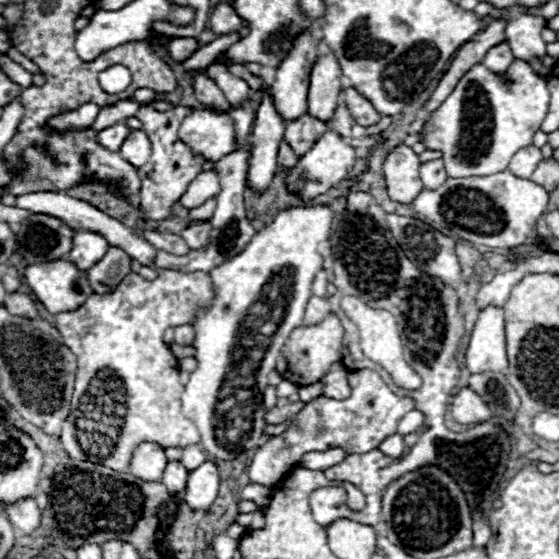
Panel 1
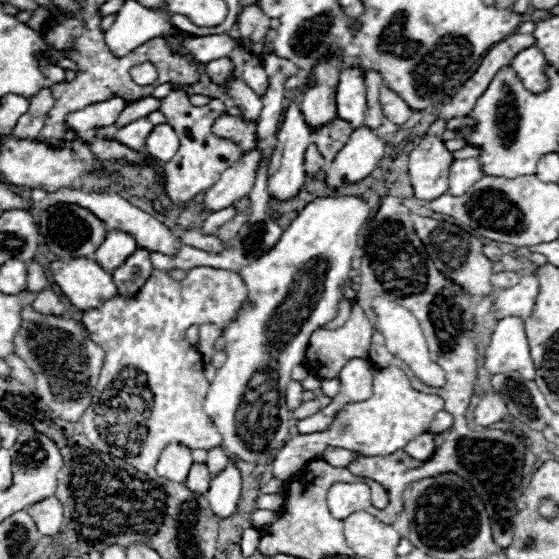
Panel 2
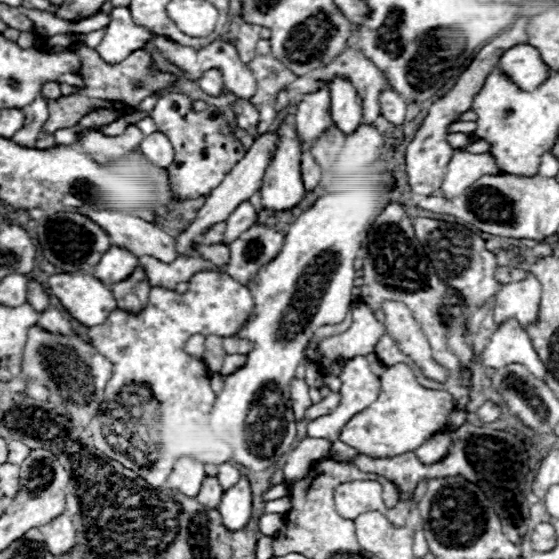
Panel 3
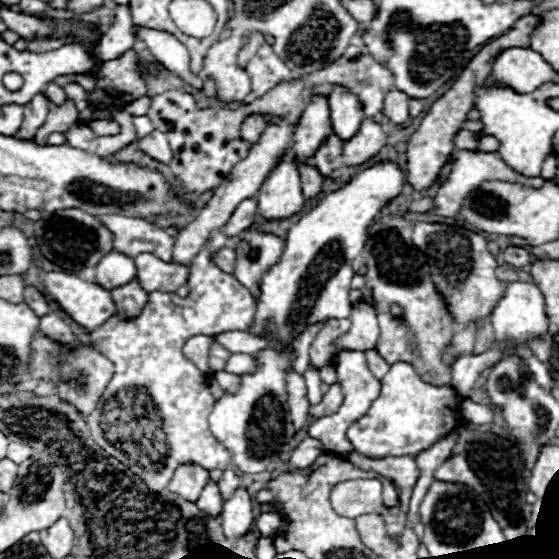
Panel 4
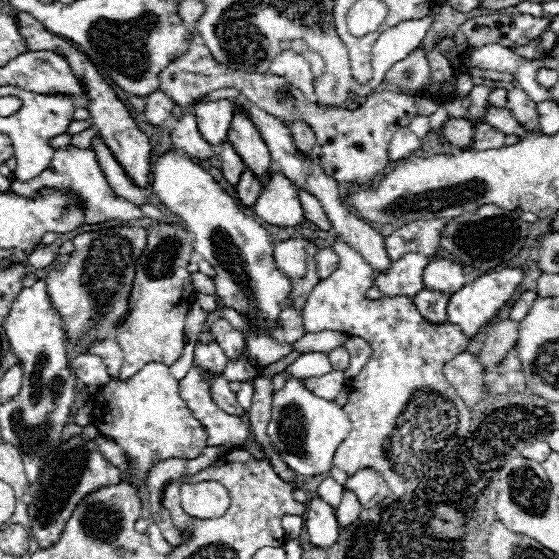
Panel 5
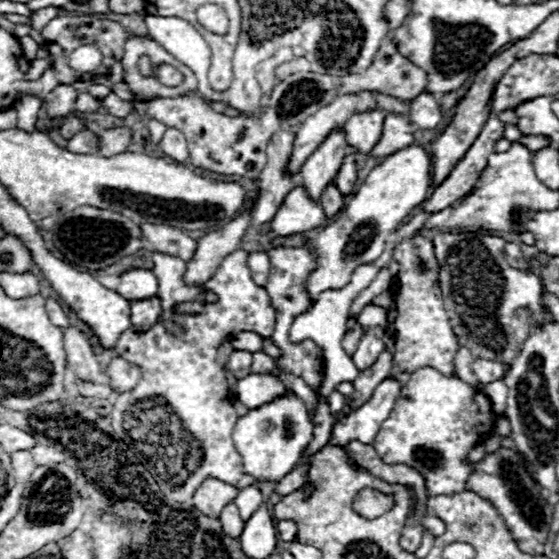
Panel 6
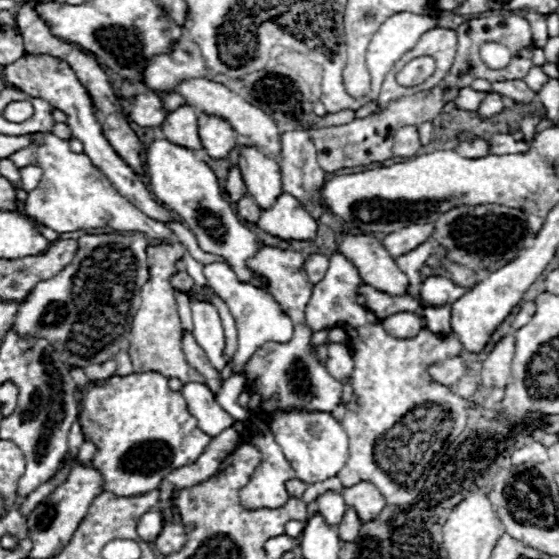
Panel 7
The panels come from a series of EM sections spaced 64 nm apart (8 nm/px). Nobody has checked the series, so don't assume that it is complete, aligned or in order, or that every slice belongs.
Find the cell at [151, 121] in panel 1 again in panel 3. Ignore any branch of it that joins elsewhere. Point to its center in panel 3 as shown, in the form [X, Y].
[205, 148]

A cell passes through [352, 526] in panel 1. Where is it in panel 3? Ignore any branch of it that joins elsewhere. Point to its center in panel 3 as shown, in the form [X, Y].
[375, 534]

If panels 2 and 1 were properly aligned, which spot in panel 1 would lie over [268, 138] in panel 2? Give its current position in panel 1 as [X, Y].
[239, 142]

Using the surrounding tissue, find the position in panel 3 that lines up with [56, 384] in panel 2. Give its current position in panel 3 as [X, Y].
[63, 397]

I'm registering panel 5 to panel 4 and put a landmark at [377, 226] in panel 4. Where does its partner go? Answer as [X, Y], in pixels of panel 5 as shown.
[181, 226]

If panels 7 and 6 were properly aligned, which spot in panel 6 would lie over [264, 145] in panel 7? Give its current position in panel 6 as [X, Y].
[315, 147]

